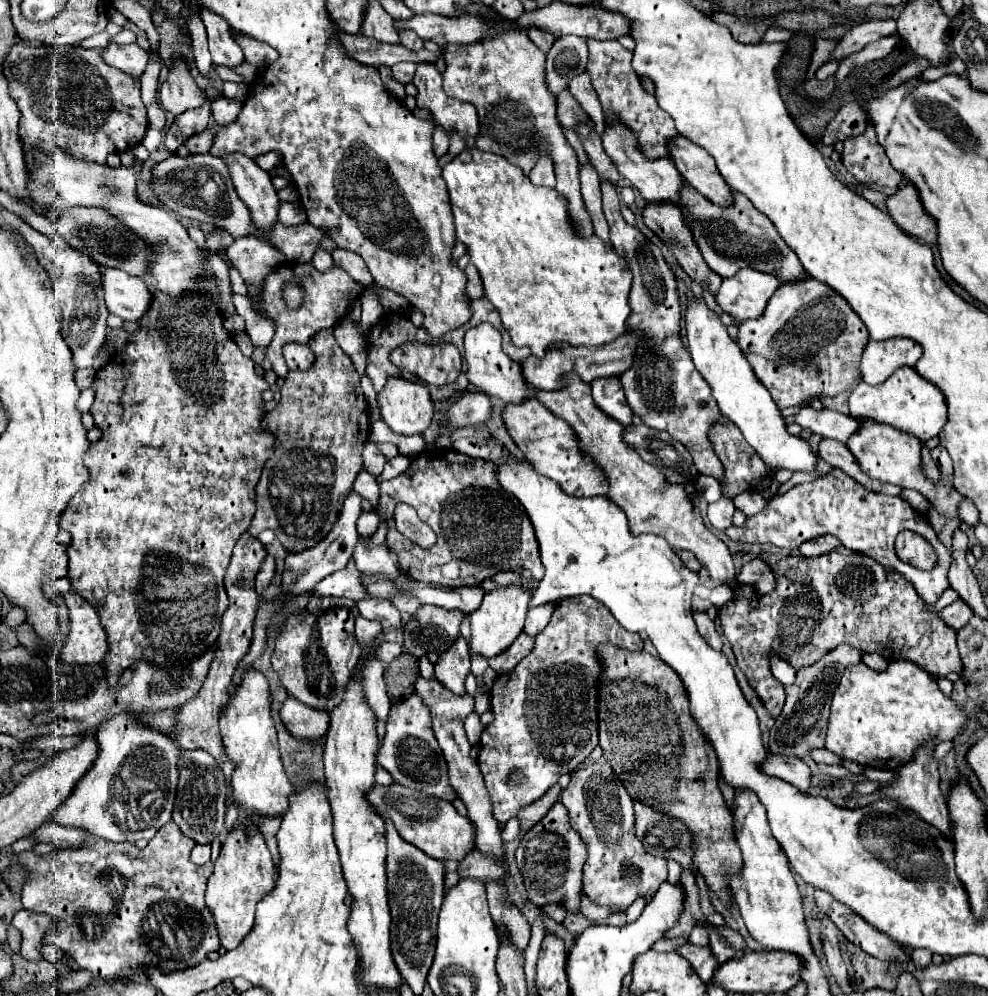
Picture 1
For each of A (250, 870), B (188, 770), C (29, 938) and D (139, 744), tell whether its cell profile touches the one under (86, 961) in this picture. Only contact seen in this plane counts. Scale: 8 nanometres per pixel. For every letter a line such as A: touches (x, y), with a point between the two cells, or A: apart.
A: touches (208, 907)
B: touches (183, 832)
C: touches (44, 914)
D: touches (113, 841)

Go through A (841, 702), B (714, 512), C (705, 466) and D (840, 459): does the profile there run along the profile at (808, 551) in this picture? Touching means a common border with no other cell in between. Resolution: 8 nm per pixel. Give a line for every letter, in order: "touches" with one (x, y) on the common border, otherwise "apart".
A: apart
B: apart
C: apart
D: apart

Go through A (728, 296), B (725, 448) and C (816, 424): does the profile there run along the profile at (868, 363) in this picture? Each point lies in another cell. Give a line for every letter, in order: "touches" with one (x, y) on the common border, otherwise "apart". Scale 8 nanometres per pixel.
A: apart
B: apart
C: apart

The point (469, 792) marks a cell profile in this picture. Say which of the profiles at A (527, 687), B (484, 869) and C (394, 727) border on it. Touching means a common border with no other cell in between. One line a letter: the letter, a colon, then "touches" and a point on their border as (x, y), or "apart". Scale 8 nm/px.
A: touches (488, 794)
B: touches (492, 859)
C: touches (437, 742)

